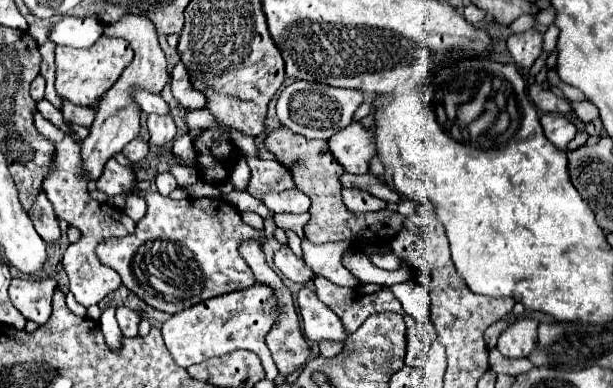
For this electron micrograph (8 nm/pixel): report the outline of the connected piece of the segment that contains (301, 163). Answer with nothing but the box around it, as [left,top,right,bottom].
[267,127,401,245]

